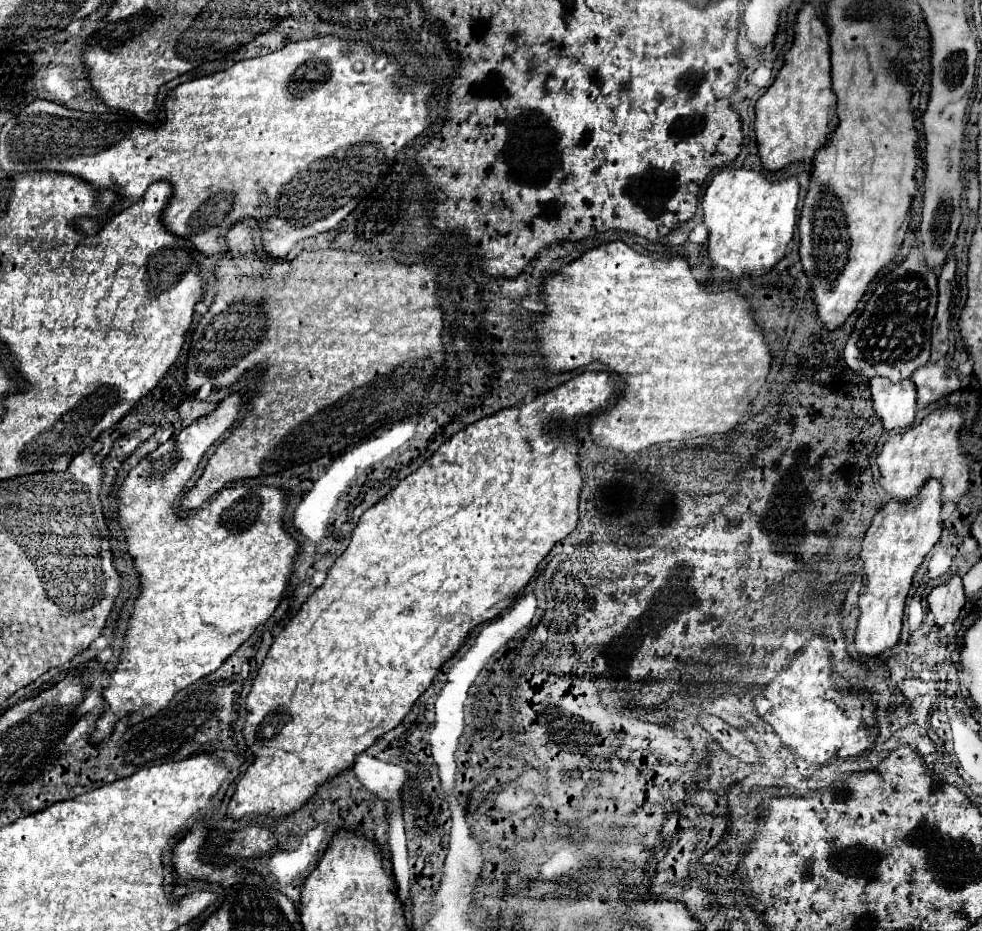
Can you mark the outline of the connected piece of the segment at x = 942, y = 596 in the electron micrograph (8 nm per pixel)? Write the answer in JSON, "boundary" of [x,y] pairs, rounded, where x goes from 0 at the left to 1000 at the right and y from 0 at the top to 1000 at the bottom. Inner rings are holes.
{"boundary":[[[973,618],[966,622],[964,628],[952,631],[946,637],[944,648],[946,648],[946,658],[950,661],[950,667],[954,673],[962,673],[964,669],[973,669],[979,661],[981,650],[983,650],[979,620]]]}

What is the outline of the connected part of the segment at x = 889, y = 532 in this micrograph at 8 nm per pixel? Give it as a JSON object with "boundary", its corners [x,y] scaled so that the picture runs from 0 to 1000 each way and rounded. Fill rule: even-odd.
{"boundary":[[[948,515],[938,530],[924,540],[903,540],[889,555],[887,566],[879,577],[879,631],[875,637],[875,665],[871,678],[871,697],[881,706],[895,706],[911,695],[920,673],[922,643],[930,626],[930,618],[940,605],[942,596],[956,581],[958,575],[958,521]]]}

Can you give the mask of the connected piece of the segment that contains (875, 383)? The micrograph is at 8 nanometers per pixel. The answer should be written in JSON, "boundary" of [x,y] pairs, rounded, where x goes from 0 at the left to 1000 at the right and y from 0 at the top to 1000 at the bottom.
{"boundary":[[[899,405],[885,409],[891,446],[897,450],[901,463],[924,461],[932,450],[932,414],[924,407],[907,411]]]}

